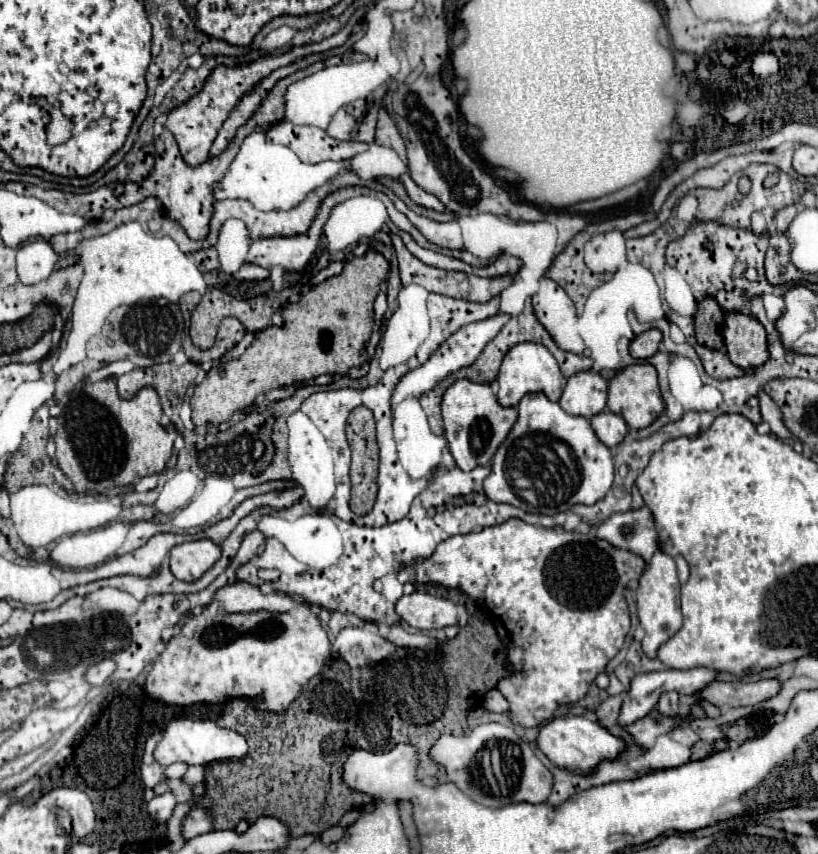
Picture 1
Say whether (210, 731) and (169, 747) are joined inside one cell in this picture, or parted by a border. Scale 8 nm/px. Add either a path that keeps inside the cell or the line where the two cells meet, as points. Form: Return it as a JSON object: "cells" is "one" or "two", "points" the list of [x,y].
{"cells":"one","points":[[188,736]]}

